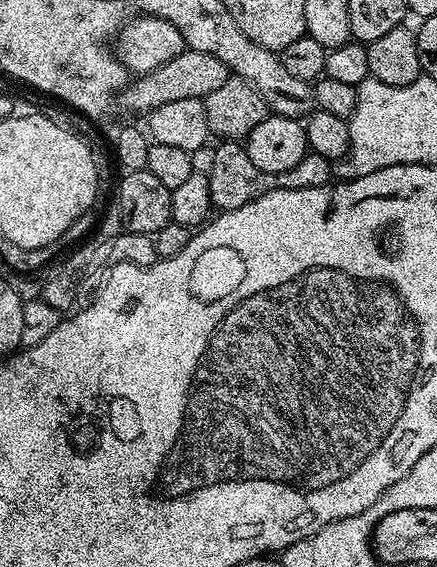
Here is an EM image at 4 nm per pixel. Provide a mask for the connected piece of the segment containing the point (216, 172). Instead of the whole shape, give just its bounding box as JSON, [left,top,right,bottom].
[207,140,333,211]

